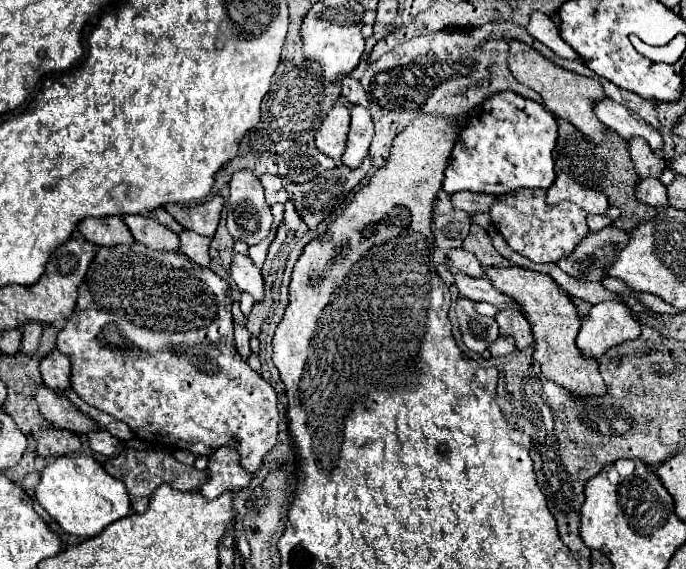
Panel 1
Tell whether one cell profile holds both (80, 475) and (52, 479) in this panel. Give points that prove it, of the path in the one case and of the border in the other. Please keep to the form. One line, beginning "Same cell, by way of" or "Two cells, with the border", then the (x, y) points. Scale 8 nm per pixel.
Same cell, by way of (66, 482)

